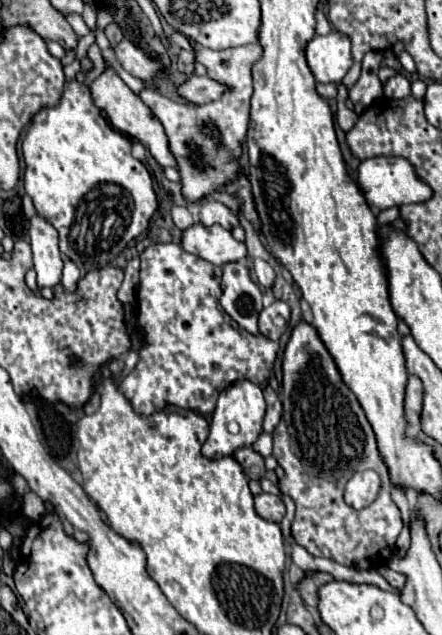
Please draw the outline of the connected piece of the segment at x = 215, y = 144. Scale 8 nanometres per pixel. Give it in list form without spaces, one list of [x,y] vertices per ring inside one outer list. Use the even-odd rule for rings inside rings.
[[[257,43],[253,45],[243,45],[243,47],[229,47],[223,51],[213,51],[213,49],[205,49],[201,47],[197,51],[197,61],[201,65],[205,65],[207,69],[207,77],[225,85],[225,93],[221,99],[213,101],[213,103],[205,103],[199,107],[167,107],[167,109],[157,109],[153,111],[153,115],[163,123],[167,139],[169,139],[169,149],[177,161],[177,171],[181,175],[181,191],[183,197],[187,201],[205,201],[209,195],[213,195],[215,191],[219,191],[223,185],[229,185],[231,181],[235,181],[235,177],[239,175],[239,159],[243,155],[243,147],[241,143],[245,141],[247,135],[247,125],[249,125],[249,99],[253,93],[253,85],[251,85],[251,65],[261,57],[261,49]],[[205,129],[213,129],[213,133],[205,133]]]

